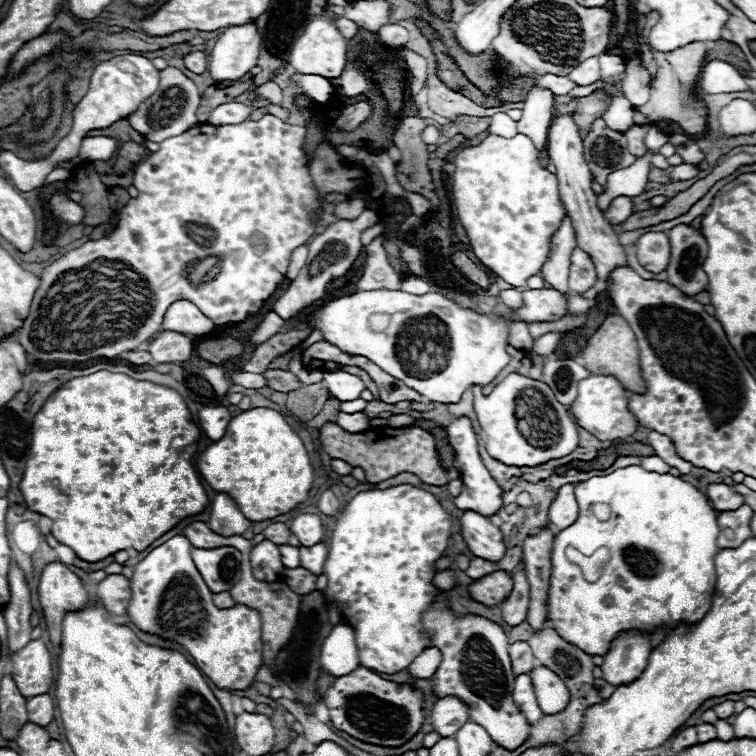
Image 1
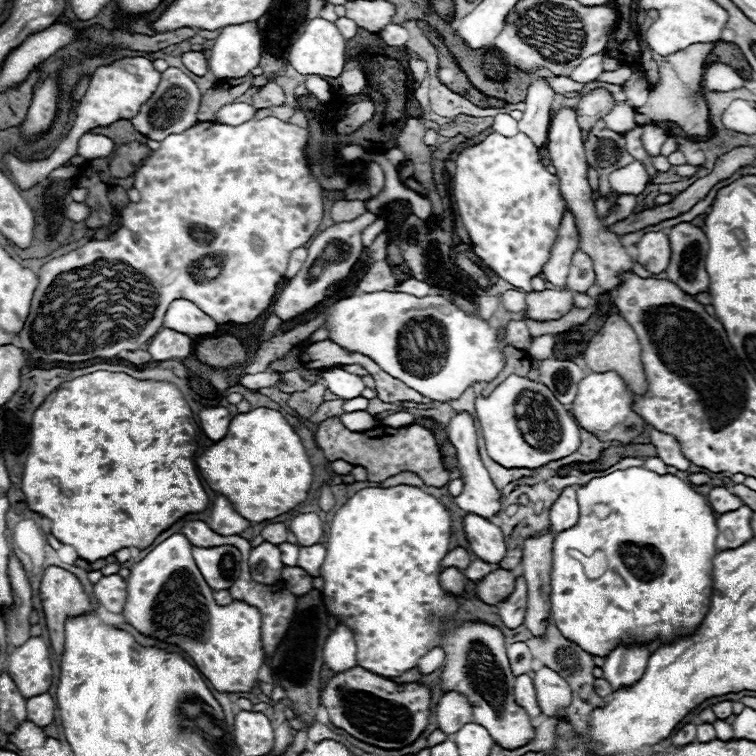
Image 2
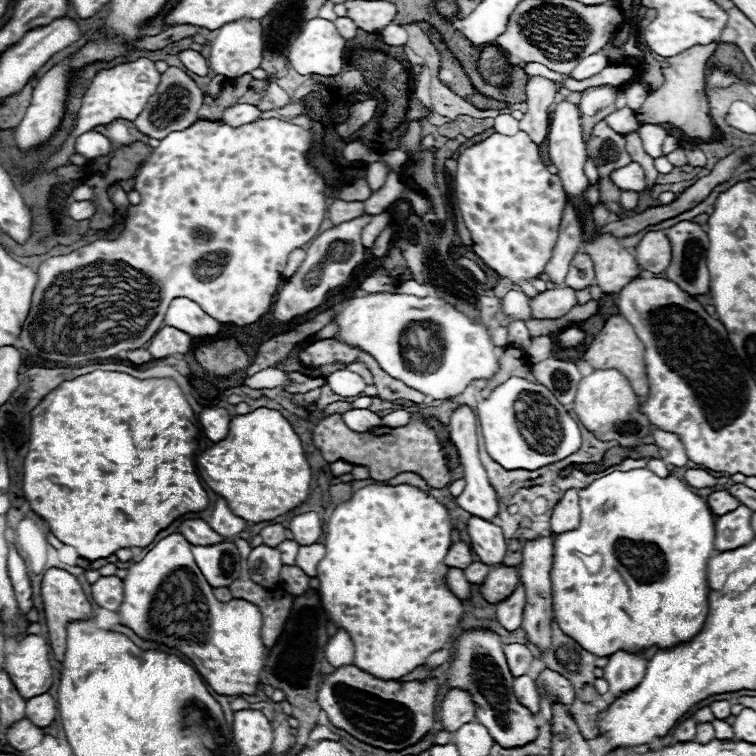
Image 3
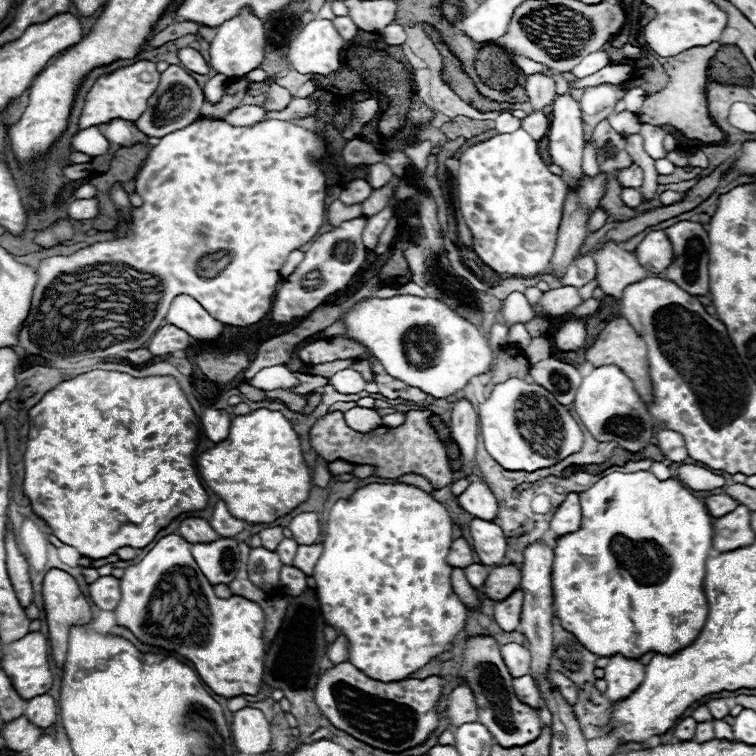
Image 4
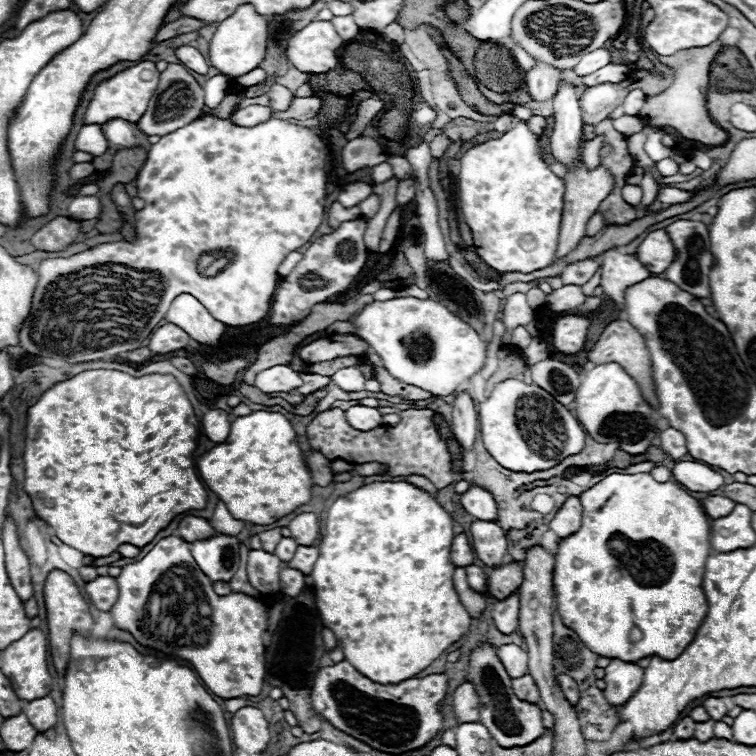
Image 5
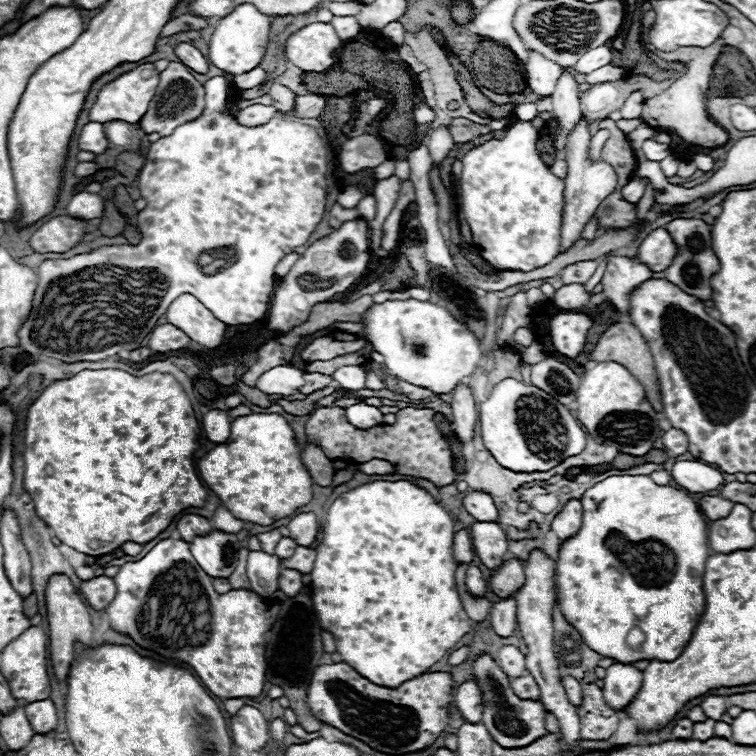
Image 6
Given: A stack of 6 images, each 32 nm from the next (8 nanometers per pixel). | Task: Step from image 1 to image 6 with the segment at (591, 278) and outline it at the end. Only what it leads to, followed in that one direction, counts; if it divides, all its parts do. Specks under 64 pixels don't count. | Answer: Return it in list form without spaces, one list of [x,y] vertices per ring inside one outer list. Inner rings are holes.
[[[582,260],[582,262],[576,262],[572,266],[566,266],[562,272],[560,272],[560,278],[564,284],[568,282],[588,282],[588,278],[594,274],[596,270],[596,260]]]

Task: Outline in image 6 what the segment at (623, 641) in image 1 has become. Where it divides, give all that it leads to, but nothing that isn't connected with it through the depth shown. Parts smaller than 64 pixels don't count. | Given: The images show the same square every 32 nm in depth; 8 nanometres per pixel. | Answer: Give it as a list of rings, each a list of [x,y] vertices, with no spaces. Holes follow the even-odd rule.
[[[616,662],[606,668],[602,696],[612,710],[624,710],[642,686],[642,672],[630,664]]]

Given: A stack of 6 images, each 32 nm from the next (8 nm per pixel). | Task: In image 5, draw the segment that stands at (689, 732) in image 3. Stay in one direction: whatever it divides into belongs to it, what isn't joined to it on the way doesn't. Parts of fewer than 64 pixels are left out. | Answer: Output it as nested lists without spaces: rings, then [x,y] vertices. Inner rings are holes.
[[[692,718],[678,720],[676,726],[674,726],[674,738],[676,740],[690,740],[690,738],[694,738],[694,726],[696,726],[696,722]]]

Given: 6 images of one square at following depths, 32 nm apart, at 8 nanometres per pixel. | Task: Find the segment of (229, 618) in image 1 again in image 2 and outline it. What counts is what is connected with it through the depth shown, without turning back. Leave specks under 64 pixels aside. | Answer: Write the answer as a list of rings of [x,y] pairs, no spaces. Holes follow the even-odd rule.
[[[174,534],[150,550],[144,560],[134,564],[126,578],[128,598],[122,616],[126,624],[134,626],[140,634],[182,648],[218,692],[252,692],[258,682],[258,670],[264,664],[260,610],[240,600],[218,606],[190,548],[192,544],[182,534]]]

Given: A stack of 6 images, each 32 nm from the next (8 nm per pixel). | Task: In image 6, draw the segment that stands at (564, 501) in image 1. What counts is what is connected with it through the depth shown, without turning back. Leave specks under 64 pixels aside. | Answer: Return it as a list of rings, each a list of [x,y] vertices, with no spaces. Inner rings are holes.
[[[570,500],[562,512],[552,520],[552,530],[558,534],[560,540],[572,538],[580,526],[582,526],[582,502],[580,500]]]

